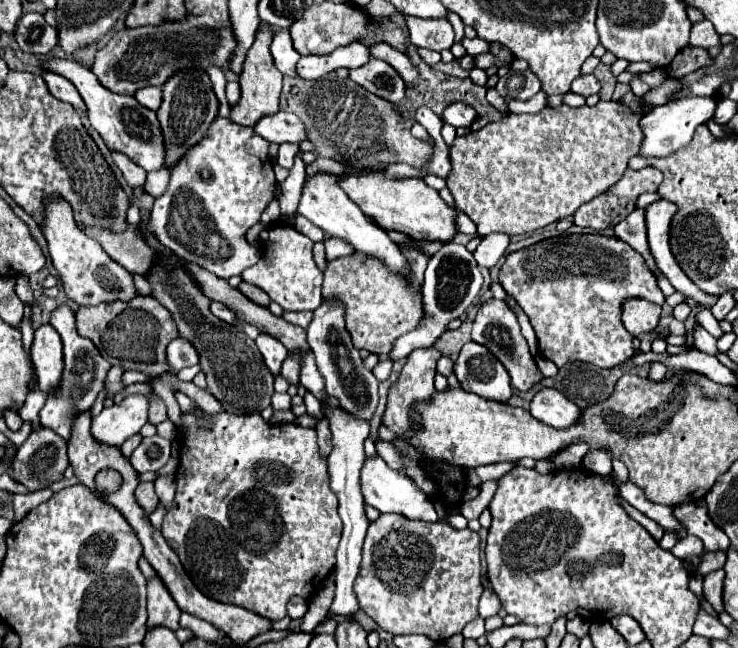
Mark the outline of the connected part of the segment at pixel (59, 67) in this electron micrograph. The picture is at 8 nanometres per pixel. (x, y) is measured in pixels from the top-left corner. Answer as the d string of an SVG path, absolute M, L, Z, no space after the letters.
M53 58L43 64L43 70L57 72L57 74L65 76L69 82L73 82L73 86L77 88L77 92L81 94L81 98L87 106L91 126L99 132L99 136L103 138L103 142L107 144L109 150L125 154L129 160L133 160L147 172L163 168L163 162L165 162L163 136L161 136L161 126L157 124L157 116L153 110L141 106L133 96L117 96L117 94L109 92L107 88L101 88L101 84L97 84L97 78L93 76L93 72L77 62Z

